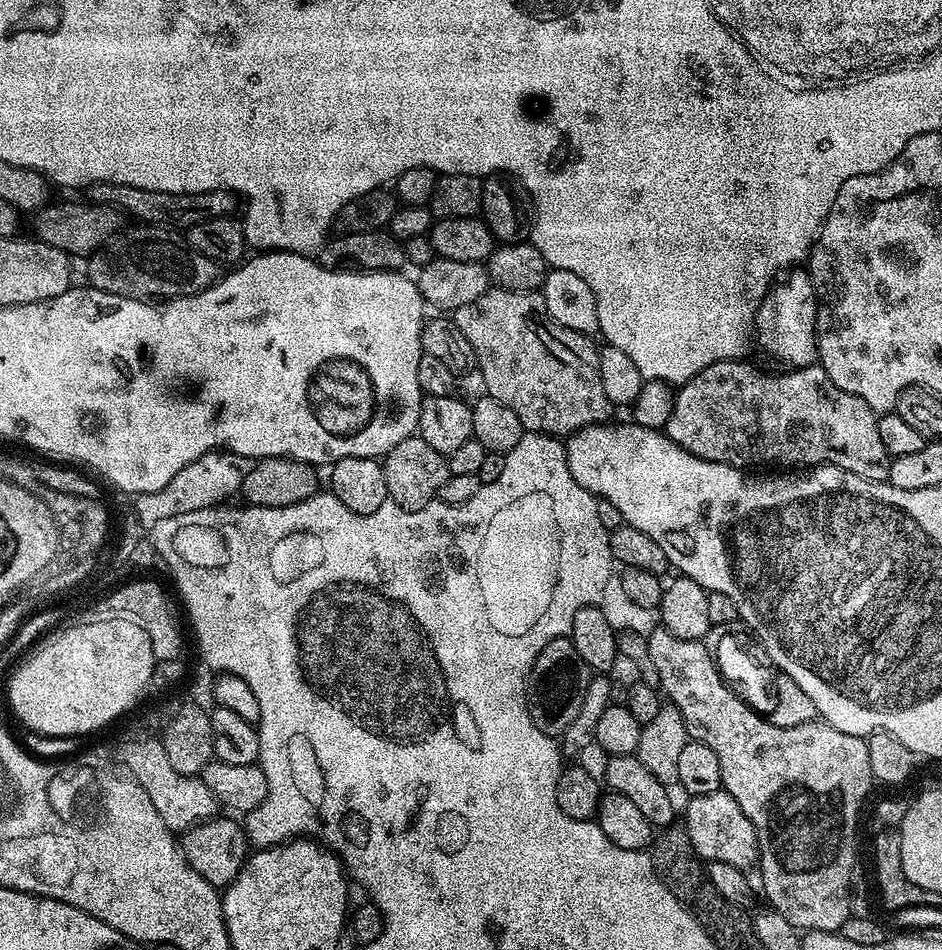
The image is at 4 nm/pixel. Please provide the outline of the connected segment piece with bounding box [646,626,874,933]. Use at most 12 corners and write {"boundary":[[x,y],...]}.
{"boundary":[[647,634],[659,691],[750,818],[765,901],[851,916],[867,739],[774,726],[704,640]]}

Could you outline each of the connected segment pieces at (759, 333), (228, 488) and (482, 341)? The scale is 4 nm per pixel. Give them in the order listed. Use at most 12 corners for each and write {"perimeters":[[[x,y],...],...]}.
{"perimeters":[[[792,270],[756,315],[759,347],[793,369],[813,367],[816,291]],[[208,452],[135,497],[145,526],[223,505],[253,461]],[[539,291],[451,313],[529,432],[609,419],[600,354]]]}

